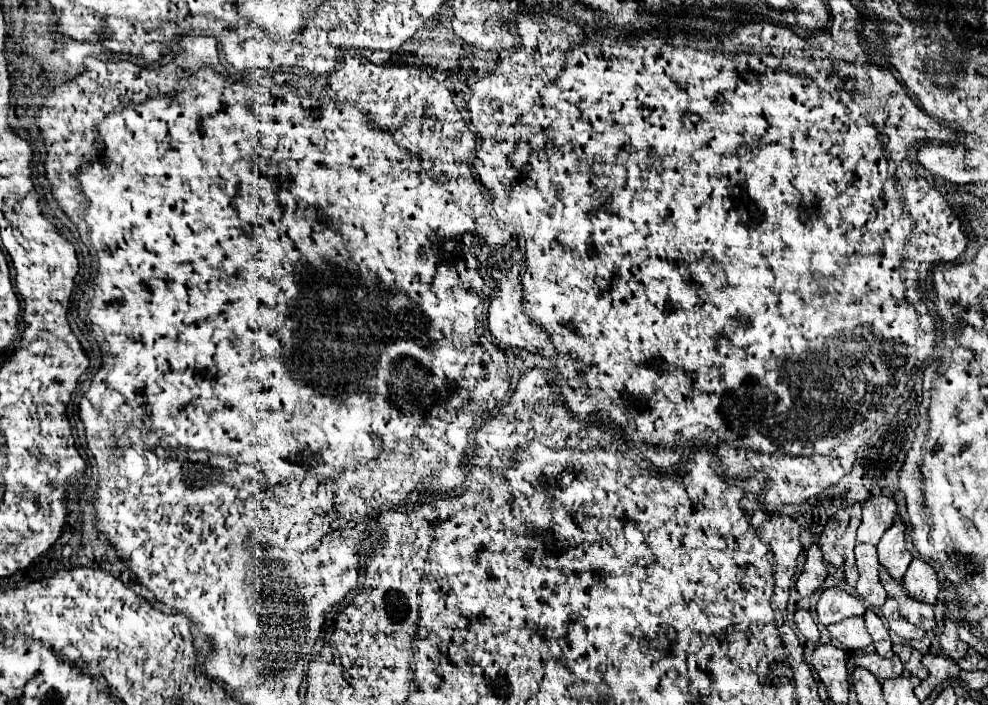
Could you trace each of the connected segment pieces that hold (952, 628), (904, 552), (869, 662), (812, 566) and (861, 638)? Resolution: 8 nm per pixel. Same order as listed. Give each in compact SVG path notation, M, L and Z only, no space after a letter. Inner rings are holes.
M944 620L940 644L942 644L944 652L946 652L950 658L954 658L954 660L964 658L966 652L968 652L968 644L966 644L964 640L960 640L957 624L952 622L952 620Z
M898 516L898 518L894 518L894 526L890 526L890 530L884 532L882 540L876 546L880 564L896 580L902 580L908 564L912 562L912 552L908 552L904 536L906 536L906 524Z
M860 652L854 656L854 662L856 666L862 666L866 670L870 670L878 680L886 680L886 678L896 678L904 672L902 668L902 662L892 656L892 658L882 658L878 654L866 654L866 652Z
M814 544L808 554L806 554L806 564L804 564L804 570L802 574L798 576L798 582L796 582L796 590L808 598L814 590L818 590L822 586L822 582L826 580L828 576L828 570L826 570L826 562L822 558L822 552L820 548Z
M858 616L858 618L848 618L848 620L842 620L838 624L832 624L828 628L828 632L832 634L832 638L836 638L846 650L862 650L866 646L872 644L872 638L870 634L866 632L866 626L864 626L864 618Z

